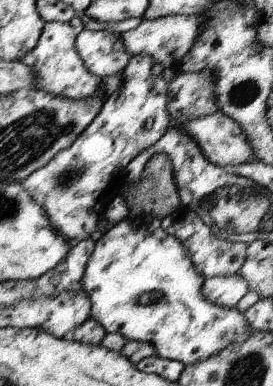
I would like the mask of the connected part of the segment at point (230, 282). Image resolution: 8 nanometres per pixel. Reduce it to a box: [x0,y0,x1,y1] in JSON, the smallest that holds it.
[202,274,249,308]

